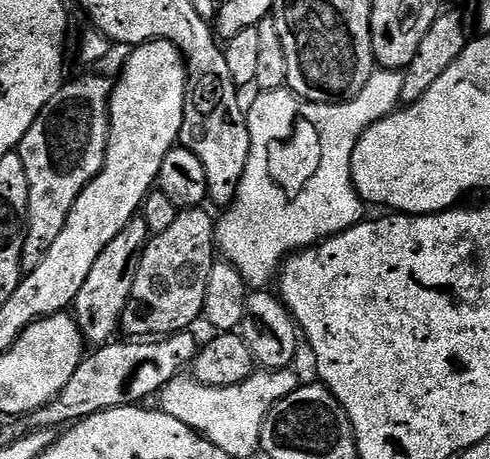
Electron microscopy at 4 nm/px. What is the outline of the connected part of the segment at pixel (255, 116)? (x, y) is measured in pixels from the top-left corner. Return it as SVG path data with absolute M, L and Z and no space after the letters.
M377 68L370 75L366 87L362 87L362 91L358 91L356 97L339 103L308 101L287 87L283 89L266 89L255 94L257 97L253 99L252 106L249 104L246 109L248 126L250 127L250 159L246 163L246 171L242 175L242 183L238 187L236 198L233 199L230 207L223 210L224 218L219 218L216 221L216 231L214 234L215 244L218 246L223 260L229 261L240 272L244 282L253 290L260 291L265 287L271 286L268 284L271 281L273 284L274 278L280 272L282 262L289 255L301 249L307 249L309 245L319 245L321 241L324 241L328 237L333 237L335 233L344 233L350 227L354 227L365 220L366 213L364 213L364 209L366 210L366 202L360 198L352 182L352 156L354 155L354 147L360 144L360 140L365 137L369 129L375 127L382 119L386 119L390 114L401 108L403 78L403 72L394 69Z

